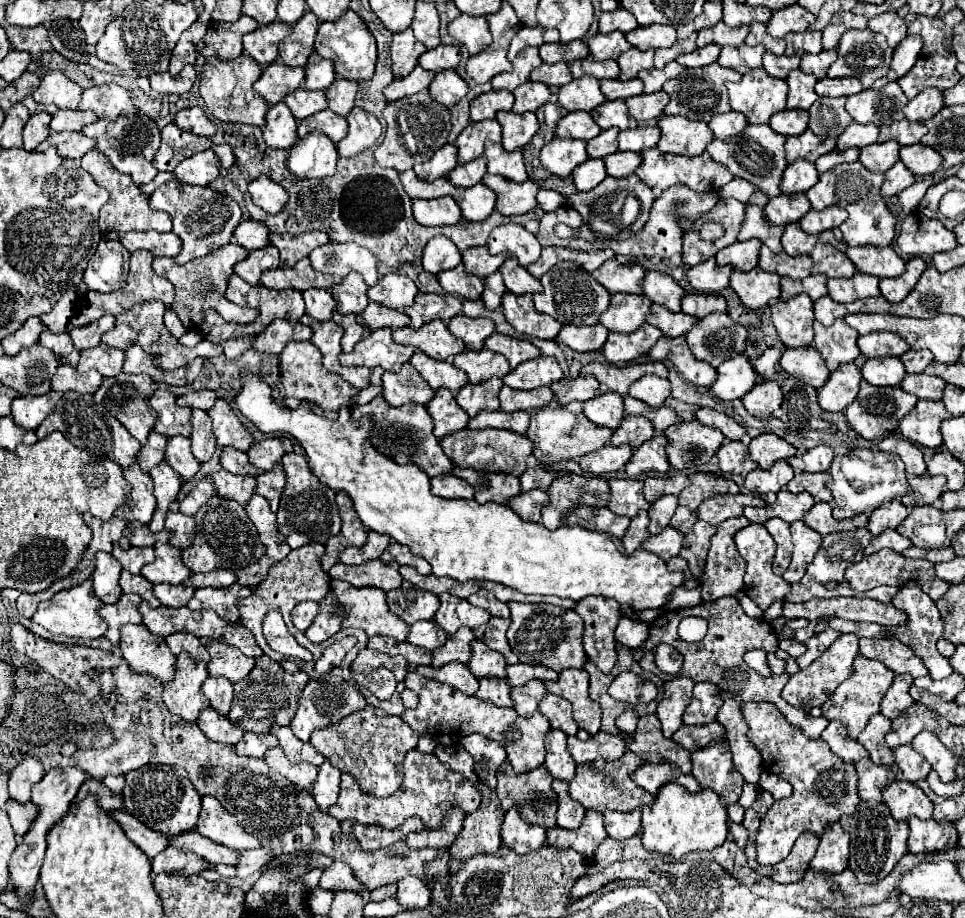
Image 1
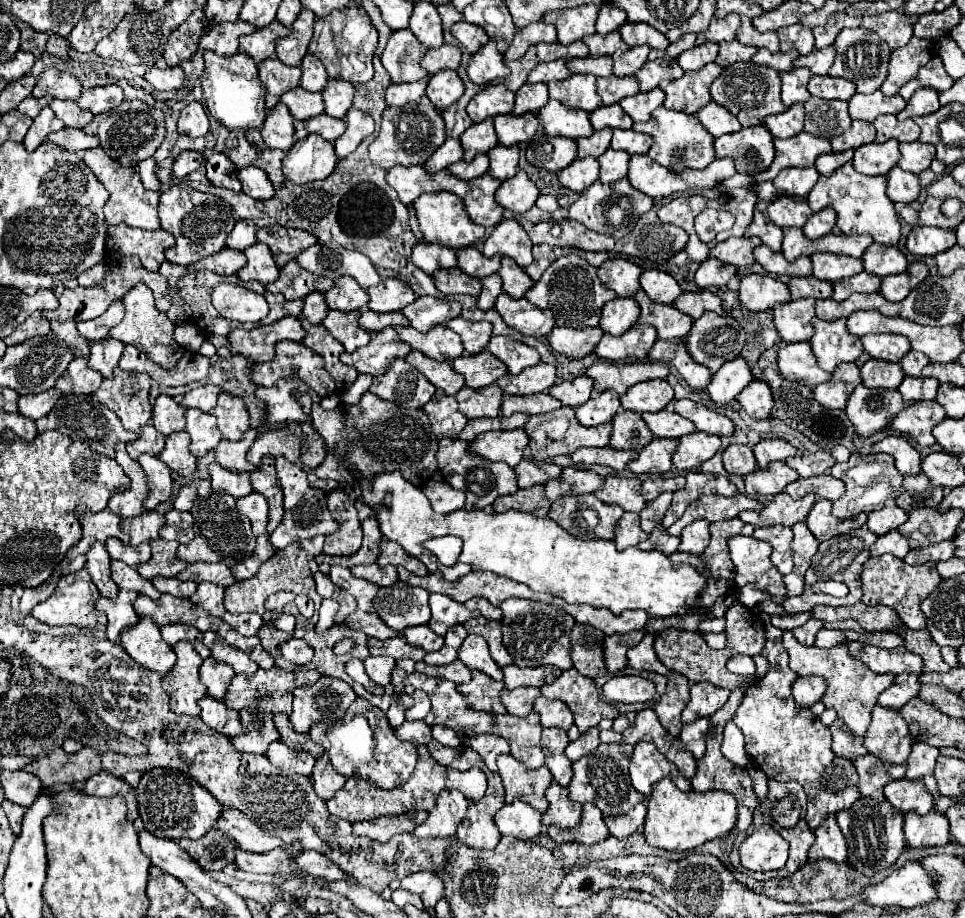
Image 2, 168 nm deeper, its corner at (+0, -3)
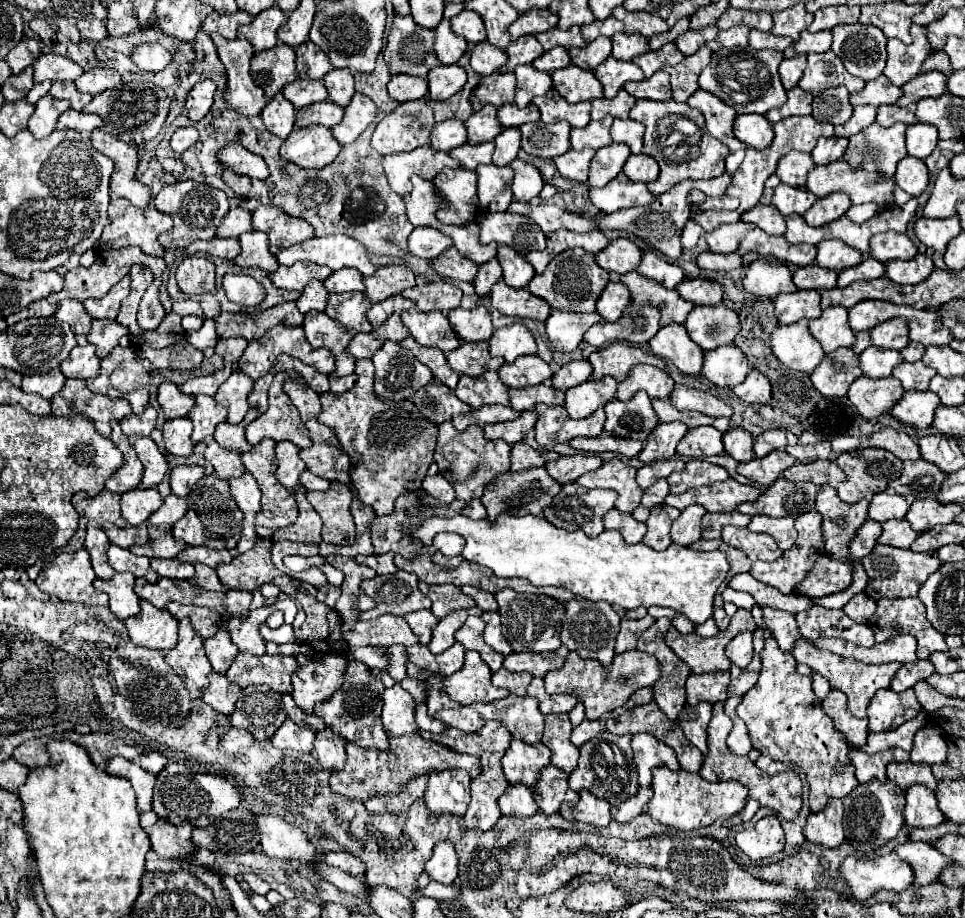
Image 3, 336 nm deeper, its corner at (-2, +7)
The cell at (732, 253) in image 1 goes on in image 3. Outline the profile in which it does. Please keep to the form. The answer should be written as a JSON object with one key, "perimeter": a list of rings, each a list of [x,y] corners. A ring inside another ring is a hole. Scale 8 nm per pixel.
{"perimeter":[[[737,221],[731,225],[721,225],[713,233],[707,233],[705,239],[713,253],[733,253],[739,249],[739,243],[751,229],[753,229],[753,225]]]}

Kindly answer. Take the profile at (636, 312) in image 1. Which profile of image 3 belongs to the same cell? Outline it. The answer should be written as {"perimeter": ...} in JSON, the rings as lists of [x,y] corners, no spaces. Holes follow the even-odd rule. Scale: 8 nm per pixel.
{"perimeter":[[[617,281],[609,283],[605,287],[605,293],[601,293],[597,301],[597,313],[605,321],[617,321],[629,309],[629,305],[631,305],[631,293],[621,281]]]}

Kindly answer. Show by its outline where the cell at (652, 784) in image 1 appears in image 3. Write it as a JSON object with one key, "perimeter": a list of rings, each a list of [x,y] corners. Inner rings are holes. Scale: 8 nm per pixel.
{"perimeter":[[[651,733],[633,735],[631,745],[635,751],[635,765],[641,787],[651,787],[651,775],[655,767],[669,767],[671,771],[681,769],[673,749],[657,741],[657,737]]]}

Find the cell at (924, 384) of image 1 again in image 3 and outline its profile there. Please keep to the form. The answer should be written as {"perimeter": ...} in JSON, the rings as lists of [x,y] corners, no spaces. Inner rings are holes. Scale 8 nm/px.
{"perimeter":[[[903,361],[901,365],[897,365],[897,367],[893,369],[893,377],[897,377],[907,391],[909,391],[909,389],[927,391],[927,389],[929,389],[929,381],[931,381],[931,377],[935,377],[935,375],[937,375],[937,371],[931,369],[931,367],[925,367],[923,361],[917,361],[917,363],[907,363],[907,361]]]}

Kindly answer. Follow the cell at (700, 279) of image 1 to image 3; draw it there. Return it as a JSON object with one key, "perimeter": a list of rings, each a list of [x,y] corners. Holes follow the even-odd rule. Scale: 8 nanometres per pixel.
{"perimeter":[[[707,251],[697,257],[697,267],[709,269],[709,271],[733,271],[733,269],[741,267],[741,257],[739,257],[739,253],[717,255],[717,253]]]}

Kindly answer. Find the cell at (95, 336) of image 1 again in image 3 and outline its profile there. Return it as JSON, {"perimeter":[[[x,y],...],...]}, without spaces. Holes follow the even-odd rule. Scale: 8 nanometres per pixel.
{"perimeter":[[[129,275],[123,277],[103,299],[89,299],[85,301],[85,311],[93,317],[93,319],[109,319],[109,321],[115,321],[117,313],[119,313],[119,307],[121,307],[121,301],[129,295],[129,285],[131,285],[131,279]]]}

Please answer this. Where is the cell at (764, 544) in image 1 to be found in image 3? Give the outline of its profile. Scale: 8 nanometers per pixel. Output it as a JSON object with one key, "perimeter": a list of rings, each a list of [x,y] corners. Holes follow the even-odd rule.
{"perimeter":[[[725,527],[721,539],[731,547],[741,549],[749,559],[775,561],[783,555],[773,537],[765,533],[753,533],[749,529],[739,529],[739,527]]]}

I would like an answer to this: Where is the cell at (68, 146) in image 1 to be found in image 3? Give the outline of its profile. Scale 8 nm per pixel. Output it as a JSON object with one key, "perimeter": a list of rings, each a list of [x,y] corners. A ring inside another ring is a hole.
{"perimeter":[[[73,109],[65,111],[57,121],[57,129],[73,129],[73,131],[79,131],[79,133],[81,131],[91,133],[99,127],[101,127],[101,117],[87,115],[87,113],[77,113]]]}

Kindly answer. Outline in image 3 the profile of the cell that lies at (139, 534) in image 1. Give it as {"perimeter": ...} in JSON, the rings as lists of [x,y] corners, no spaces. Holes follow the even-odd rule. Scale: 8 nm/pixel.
{"perimeter":[[[133,489],[133,493],[121,495],[121,513],[133,527],[147,523],[161,505],[163,497],[157,489]]]}

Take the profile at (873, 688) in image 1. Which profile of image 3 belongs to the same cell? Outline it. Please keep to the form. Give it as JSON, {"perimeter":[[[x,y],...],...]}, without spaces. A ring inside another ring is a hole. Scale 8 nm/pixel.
{"perimeter":[[[803,637],[795,641],[795,645],[793,645],[793,649],[791,649],[791,655],[793,655],[799,663],[803,663],[803,665],[811,667],[813,671],[817,671],[819,675],[823,675],[823,677],[831,683],[833,689],[843,691],[843,693],[849,697],[849,709],[851,709],[851,713],[853,713],[855,717],[859,717],[859,719],[867,717],[867,707],[869,707],[869,701],[873,699],[875,691],[887,689],[889,683],[891,683],[891,679],[893,679],[893,675],[895,675],[895,673],[899,671],[899,667],[901,667],[901,663],[865,665],[865,663],[861,663],[861,661],[847,659],[847,657],[841,657],[841,655],[837,655],[837,653],[817,649],[815,645],[811,645],[811,643],[809,643],[807,639],[803,639]]]}

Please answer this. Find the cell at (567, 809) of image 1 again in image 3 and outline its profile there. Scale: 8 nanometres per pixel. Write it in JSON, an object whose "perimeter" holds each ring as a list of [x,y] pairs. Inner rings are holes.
{"perimeter":[[[549,765],[541,771],[539,783],[533,787],[533,797],[545,815],[557,813],[563,803],[567,803],[569,807],[577,805],[579,793],[569,789],[567,779],[569,779],[569,775],[561,769],[557,769],[555,765]]]}

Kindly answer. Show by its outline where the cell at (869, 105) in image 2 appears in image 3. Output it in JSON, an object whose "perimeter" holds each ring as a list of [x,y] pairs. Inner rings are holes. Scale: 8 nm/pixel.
{"perimeter":[[[881,75],[873,81],[867,81],[861,91],[851,93],[851,105],[853,107],[857,107],[857,105],[873,105],[873,107],[893,105],[893,103],[897,103],[897,99],[901,99],[901,95],[903,95],[903,89],[891,85],[887,81],[887,77]]]}

